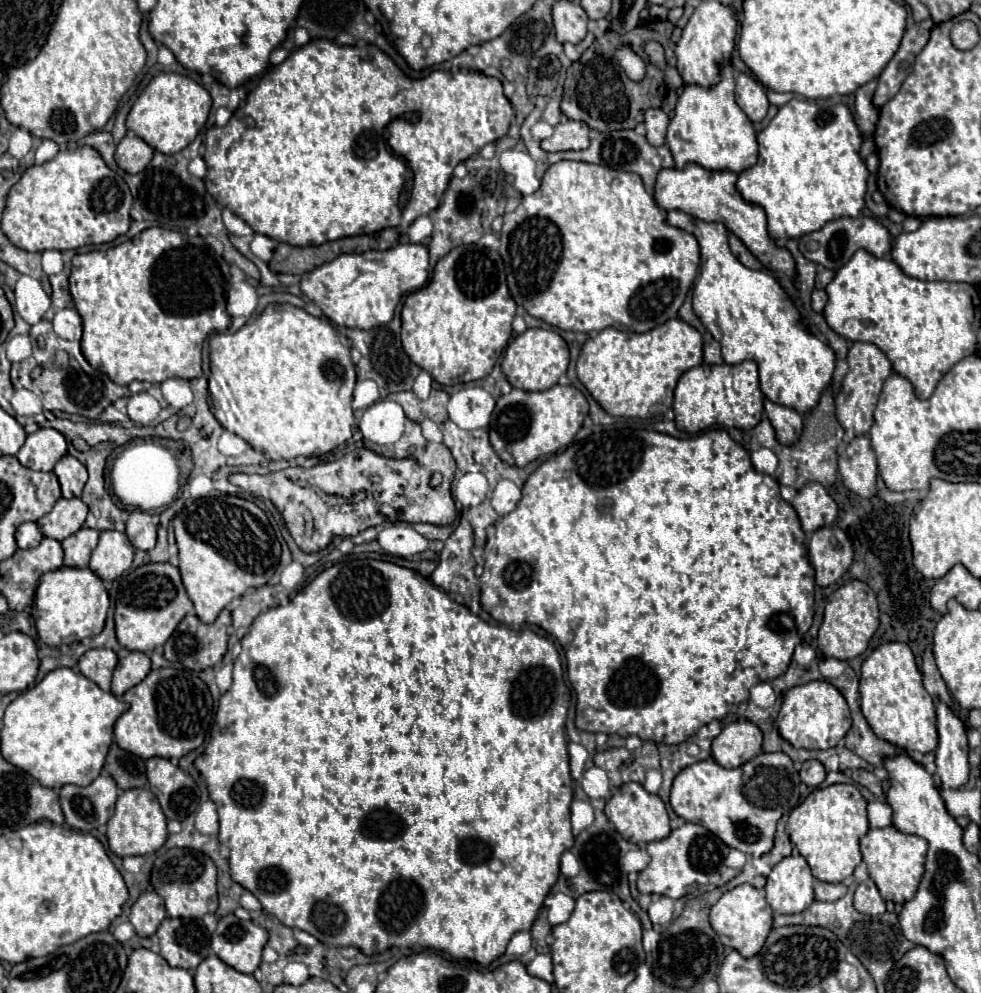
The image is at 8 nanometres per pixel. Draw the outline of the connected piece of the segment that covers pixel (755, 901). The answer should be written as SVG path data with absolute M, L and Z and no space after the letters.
M738 885L726 891L720 901L710 909L710 923L726 947L736 949L742 957L754 957L762 949L772 929L772 909L764 899L764 891L752 885Z

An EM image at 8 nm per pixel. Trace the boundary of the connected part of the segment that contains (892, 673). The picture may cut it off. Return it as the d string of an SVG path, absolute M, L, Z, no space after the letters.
M884 643L862 663L860 707L872 731L890 745L920 753L930 753L938 747L934 701L922 685L922 673L906 643Z

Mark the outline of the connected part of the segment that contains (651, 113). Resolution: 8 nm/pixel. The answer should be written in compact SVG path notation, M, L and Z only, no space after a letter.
M648 109L644 113L644 127L646 127L646 139L650 145L664 145L666 129L668 129L668 115L662 109Z

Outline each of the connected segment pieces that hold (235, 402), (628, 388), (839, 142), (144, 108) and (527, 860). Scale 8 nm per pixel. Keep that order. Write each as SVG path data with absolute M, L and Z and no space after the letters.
M274 303L274 305L268 305L256 321L246 323L236 333L228 333L228 335L226 333L214 333L211 335L209 347L211 373L208 379L208 388L211 411L224 429L228 429L230 433L240 435L256 451L262 451L262 453L270 455L272 459L286 459L286 461L294 459L294 457L300 457L300 455L318 457L318 455L324 455L324 453L332 451L334 447L338 447L340 443L344 443L344 441L348 441L352 437L352 427L354 427L352 393L354 393L354 385L356 385L356 371L354 371L354 363L350 359L348 339L344 335L340 335L326 319L318 319L318 317L306 313L304 309L288 305L288 303L284 303L284 305Z
M670 319L646 333L604 329L590 337L576 363L580 383L608 415L648 419L672 409L674 387L680 375L702 365L702 335L680 319Z
M792 99L788 101L784 107L778 109L776 117L766 125L766 129L762 129L758 133L758 161L754 167L748 167L744 169L740 175L738 175L738 181L736 181L736 189L738 193L752 205L758 205L764 209L766 213L766 221L768 221L768 235L772 239L794 239L794 237L802 237L802 235L808 235L808 233L814 233L816 229L822 229L828 221L836 219L836 217L856 217L862 207L864 207L864 195L866 195L866 179L868 179L868 169L860 157L860 145L862 145L862 137L860 137L860 131L854 123L854 115L852 111L838 103L834 107L830 105L822 105L822 103L816 103L816 101L806 101L806 99Z
M160 73L148 83L144 93L132 105L126 119L126 129L136 133L156 151L174 155L196 139L198 131L208 119L210 107L212 99L202 85L178 73Z
M354 559L346 563L336 563L330 569L322 571L314 577L312 583L308 583L286 607L274 607L256 617L256 621L250 625L250 631L242 637L242 651L234 661L234 683L232 687L220 697L220 705L216 711L216 723L210 737L210 743L206 745L204 753L196 757L194 767L206 777L208 781L208 793L210 799L218 807L218 819L220 819L220 833L218 839L222 845L230 849L230 875L232 879L248 889L260 903L262 909L278 917L288 927L298 927L310 935L314 935L320 943L334 945L334 947L358 947L364 955L382 953L390 947L410 947L410 945L422 945L428 949L446 951L456 959L470 959L484 967L488 967L496 957L500 957L506 951L506 945L510 937L516 931L530 931L544 897L548 895L550 887L556 883L560 875L560 855L568 851L574 845L574 835L570 829L570 803L572 803L572 777L568 769L568 751L566 751L566 735L564 735L564 723L566 723L566 711L570 705L570 691L562 677L562 663L558 657L558 651L552 641L546 637L536 635L530 629L514 631L506 625L491 624L482 621L478 615L474 615L466 605L460 605L452 601L444 591L440 591L436 585L432 585L430 579L422 577L420 573L388 563L388 561L376 561L376 559Z

